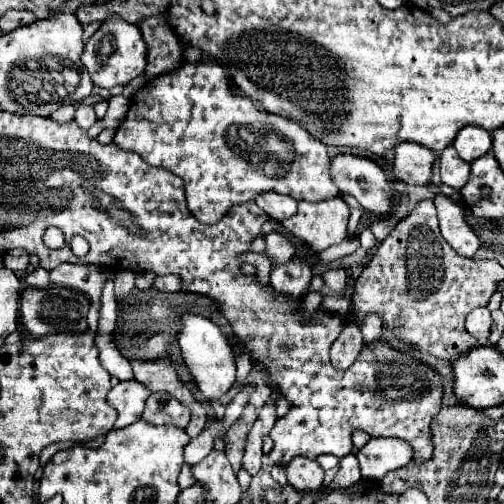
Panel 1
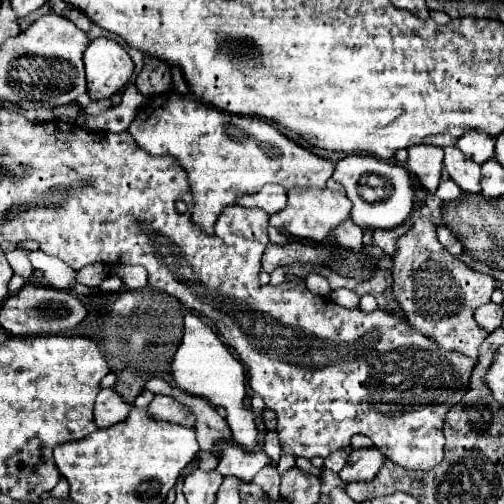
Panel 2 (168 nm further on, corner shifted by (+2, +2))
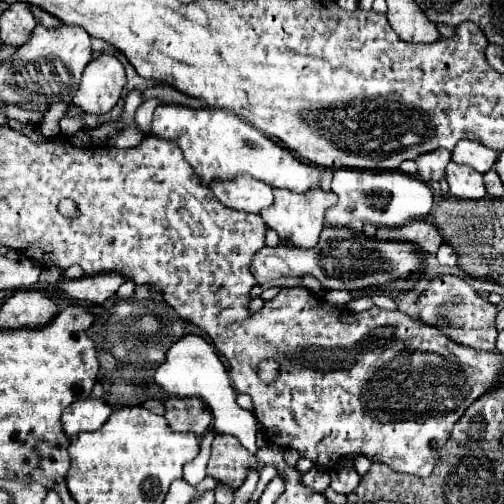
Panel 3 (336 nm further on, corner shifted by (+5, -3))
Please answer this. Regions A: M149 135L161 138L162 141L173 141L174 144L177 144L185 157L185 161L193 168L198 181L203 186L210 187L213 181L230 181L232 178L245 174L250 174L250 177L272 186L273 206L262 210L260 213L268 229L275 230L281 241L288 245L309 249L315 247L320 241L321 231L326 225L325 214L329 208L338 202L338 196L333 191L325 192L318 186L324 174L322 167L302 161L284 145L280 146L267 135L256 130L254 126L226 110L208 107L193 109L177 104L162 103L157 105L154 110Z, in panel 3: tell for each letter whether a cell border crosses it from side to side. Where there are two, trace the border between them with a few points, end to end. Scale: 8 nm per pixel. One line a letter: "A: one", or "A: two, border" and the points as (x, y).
A: two, border (318, 186), (307, 189), (304, 192), (282, 187), (273, 189)

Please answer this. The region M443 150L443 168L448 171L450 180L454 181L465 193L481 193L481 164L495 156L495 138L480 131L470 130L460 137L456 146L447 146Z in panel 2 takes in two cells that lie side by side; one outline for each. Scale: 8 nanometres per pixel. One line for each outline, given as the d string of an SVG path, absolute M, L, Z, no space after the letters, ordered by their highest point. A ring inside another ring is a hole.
M476 130L464 133L455 147L477 164L483 164L495 156L495 138Z
M455 146L443 148L443 168L448 171L450 180L465 193L481 193L481 164L464 156Z

